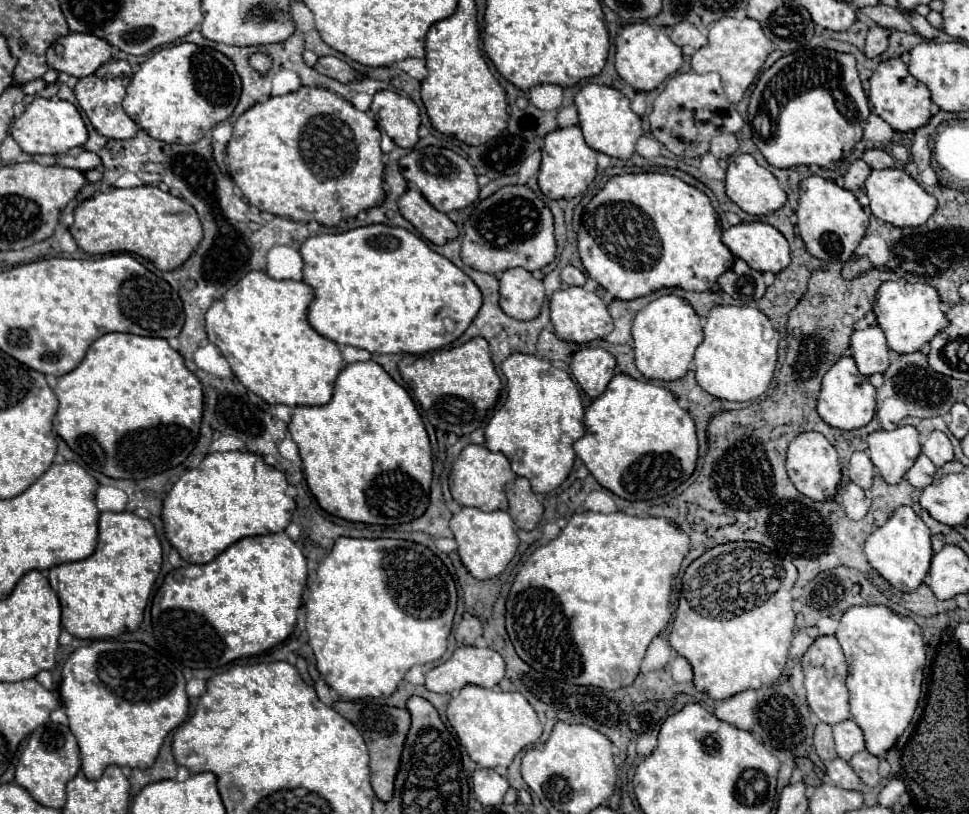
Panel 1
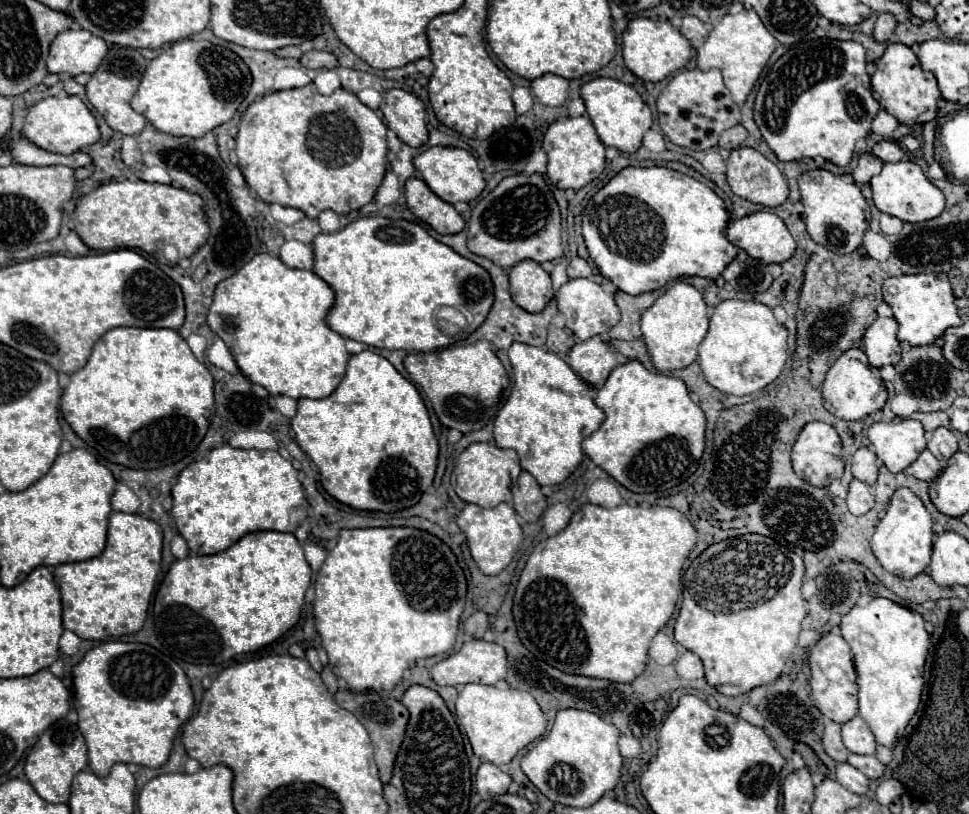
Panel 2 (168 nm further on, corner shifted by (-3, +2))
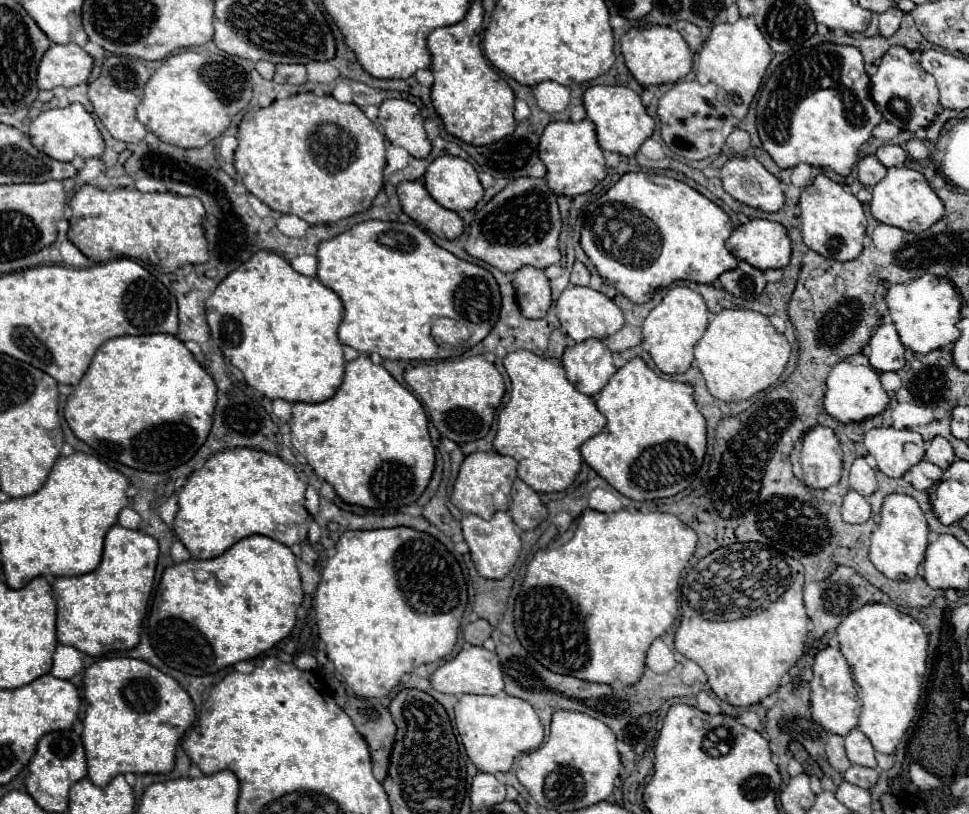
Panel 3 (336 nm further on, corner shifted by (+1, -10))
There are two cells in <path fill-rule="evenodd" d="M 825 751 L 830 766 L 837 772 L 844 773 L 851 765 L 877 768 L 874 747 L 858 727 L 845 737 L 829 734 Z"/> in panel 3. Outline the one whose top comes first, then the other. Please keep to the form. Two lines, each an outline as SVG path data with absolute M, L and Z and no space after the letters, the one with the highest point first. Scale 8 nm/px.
M858 727L844 737L846 754L851 765L877 768L874 747Z
M829 734L825 743L825 751L828 762L837 772L844 773L850 768L851 763L847 758L845 741L843 736Z

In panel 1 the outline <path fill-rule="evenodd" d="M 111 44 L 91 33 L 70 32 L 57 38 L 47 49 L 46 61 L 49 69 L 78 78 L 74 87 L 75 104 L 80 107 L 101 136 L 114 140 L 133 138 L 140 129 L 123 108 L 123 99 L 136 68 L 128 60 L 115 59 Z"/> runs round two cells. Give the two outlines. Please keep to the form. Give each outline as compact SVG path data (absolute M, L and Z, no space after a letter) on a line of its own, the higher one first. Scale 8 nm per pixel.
M70 32L57 38L47 49L49 69L81 79L94 74L115 52L111 44L91 33Z
M112 56L94 74L79 79L74 87L75 104L85 112L86 117L101 136L114 140L127 140L138 133L140 127L129 118L122 105L126 90L133 75L135 75L135 71L136 68L128 60L115 59Z

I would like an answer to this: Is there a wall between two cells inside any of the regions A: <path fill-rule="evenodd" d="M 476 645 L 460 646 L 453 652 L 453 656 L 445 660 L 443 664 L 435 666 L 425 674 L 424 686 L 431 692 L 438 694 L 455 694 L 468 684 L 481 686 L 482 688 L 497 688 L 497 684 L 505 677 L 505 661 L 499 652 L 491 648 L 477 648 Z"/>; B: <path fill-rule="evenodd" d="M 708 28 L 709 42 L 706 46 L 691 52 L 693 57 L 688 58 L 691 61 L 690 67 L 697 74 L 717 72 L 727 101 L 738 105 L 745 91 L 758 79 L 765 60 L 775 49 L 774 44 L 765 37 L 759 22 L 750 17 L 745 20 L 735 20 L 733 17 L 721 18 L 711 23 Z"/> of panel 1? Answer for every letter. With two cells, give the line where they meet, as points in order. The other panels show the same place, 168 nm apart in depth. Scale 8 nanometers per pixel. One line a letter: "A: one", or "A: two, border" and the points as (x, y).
A: one
B: one

